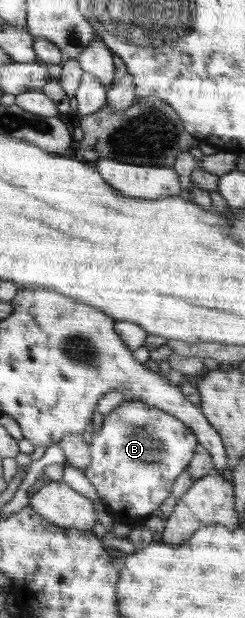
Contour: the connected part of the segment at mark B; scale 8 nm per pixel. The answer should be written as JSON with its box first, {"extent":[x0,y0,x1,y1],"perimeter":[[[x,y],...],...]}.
{"extent":[80,399,198,525],"perimeter":[[[128,399],[124,400],[124,402],[113,409],[108,415],[104,415],[102,427],[98,433],[92,437],[92,441],[89,446],[90,465],[88,465],[88,467],[84,467],[84,469],[80,469],[80,471],[84,473],[92,485],[94,485],[98,491],[98,494],[102,497],[100,501],[103,503],[105,509],[114,521],[134,525],[140,524],[141,522],[144,523],[145,519],[152,515],[152,511],[159,509],[162,502],[171,496],[171,491],[174,489],[175,482],[183,471],[187,469],[187,466],[190,465],[191,459],[195,455],[195,450],[198,446],[198,437],[195,435],[195,432],[191,430],[191,428],[189,428],[185,423],[182,423],[180,419],[176,419],[174,415],[170,415],[169,412],[162,411],[162,409],[158,409],[158,407],[152,407],[152,405],[148,405],[148,403],[142,403],[142,401]]]}

